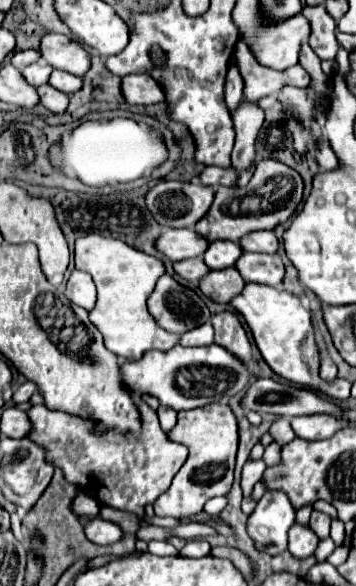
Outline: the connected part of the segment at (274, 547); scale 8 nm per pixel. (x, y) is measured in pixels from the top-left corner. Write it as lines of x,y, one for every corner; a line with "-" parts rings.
282,490
266,492
256,510
248,518
248,534
256,540
258,550
272,556
280,554
288,546
288,530
296,520
296,510
290,498

